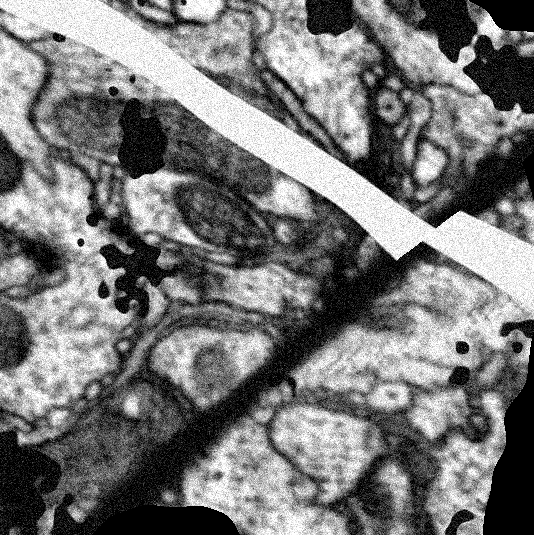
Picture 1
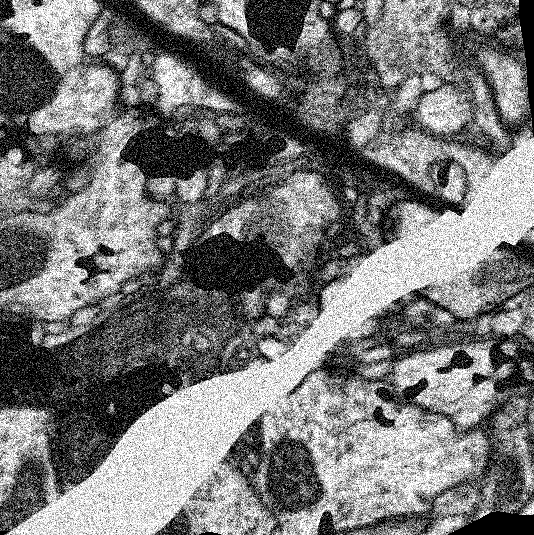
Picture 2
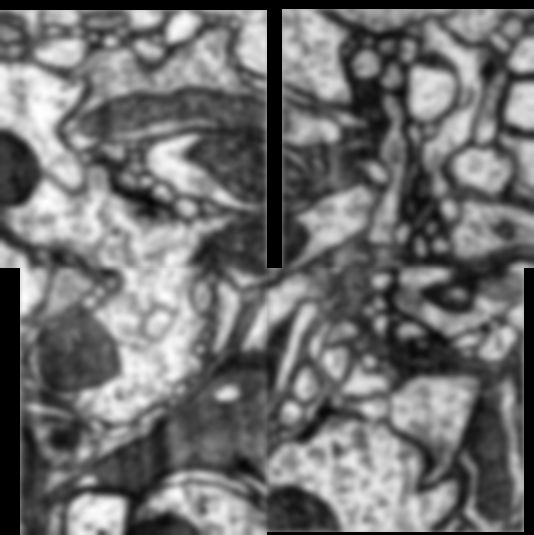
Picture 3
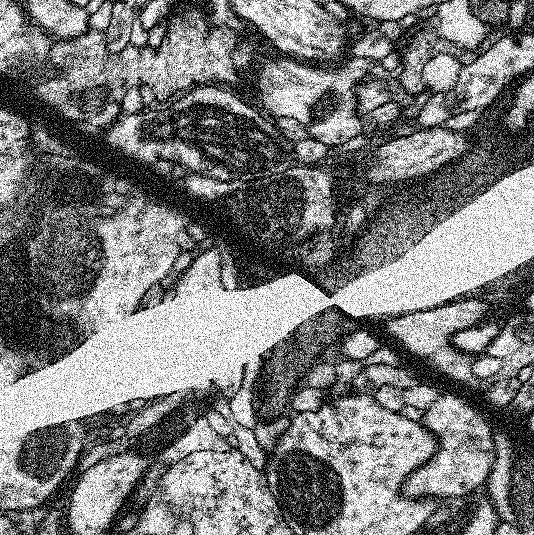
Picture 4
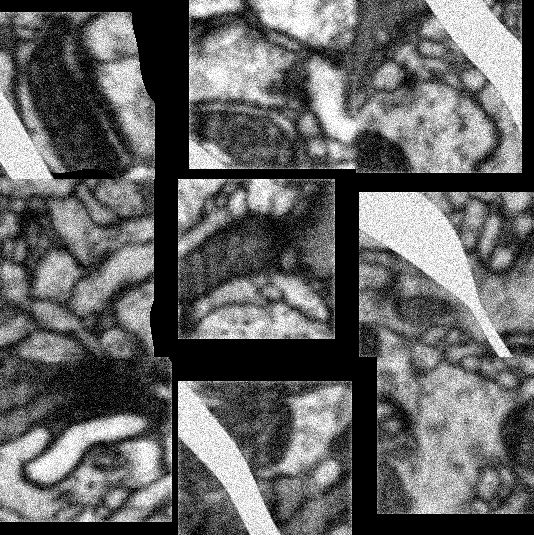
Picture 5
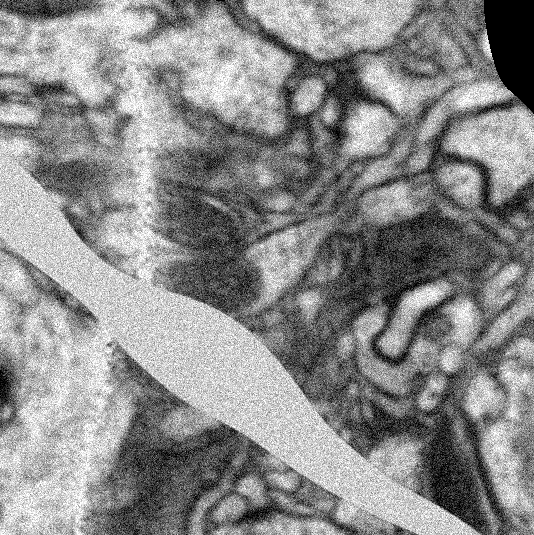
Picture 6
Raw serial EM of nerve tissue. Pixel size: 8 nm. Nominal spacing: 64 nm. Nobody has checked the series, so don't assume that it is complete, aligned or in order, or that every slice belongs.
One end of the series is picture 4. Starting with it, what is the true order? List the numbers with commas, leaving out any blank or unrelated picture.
4, 5, 6, 3, 1, 2

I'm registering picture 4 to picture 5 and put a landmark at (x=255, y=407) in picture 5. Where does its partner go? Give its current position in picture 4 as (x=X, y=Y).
(x=267, y=184)

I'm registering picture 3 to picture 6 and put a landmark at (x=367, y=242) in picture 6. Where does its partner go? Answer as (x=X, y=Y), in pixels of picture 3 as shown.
(x=445, y=211)

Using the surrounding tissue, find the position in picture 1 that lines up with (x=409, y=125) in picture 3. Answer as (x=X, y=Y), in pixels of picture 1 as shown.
(x=403, y=190)

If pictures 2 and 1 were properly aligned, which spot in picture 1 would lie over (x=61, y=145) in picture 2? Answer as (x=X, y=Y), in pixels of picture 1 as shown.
(x=42, y=237)

